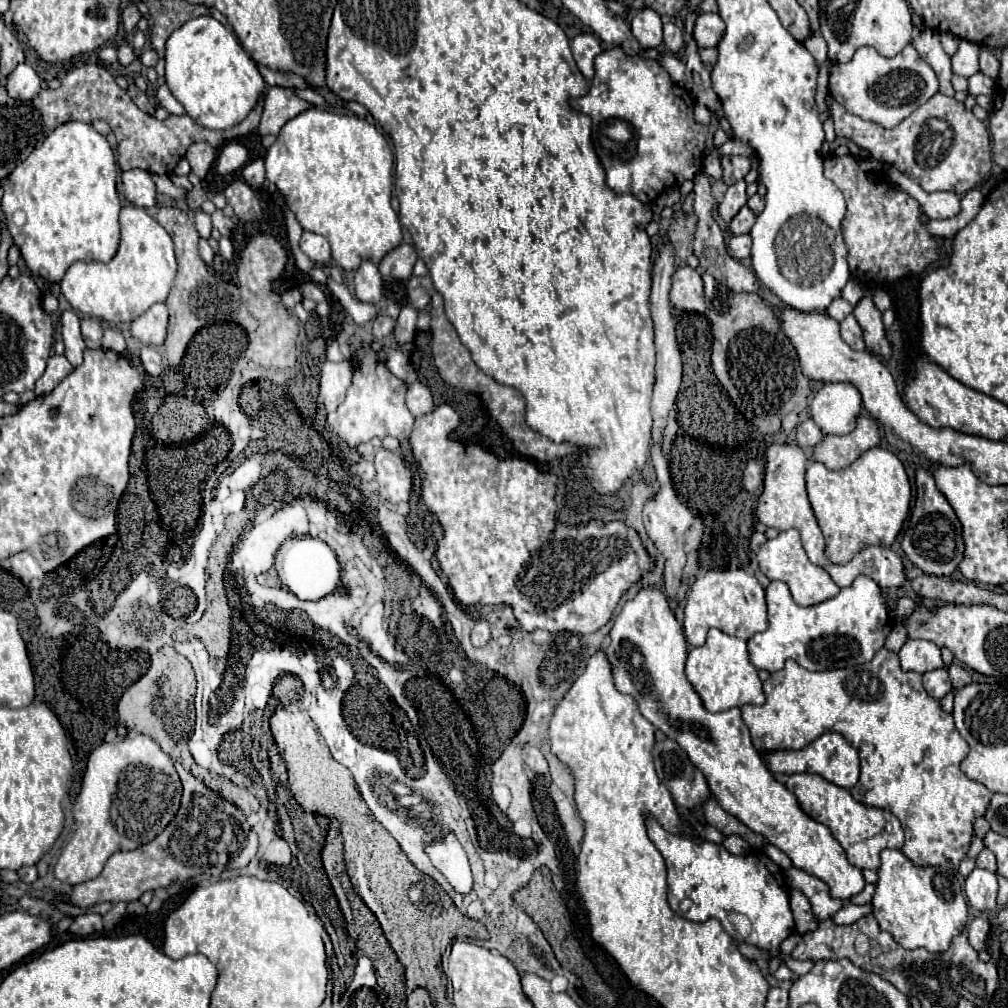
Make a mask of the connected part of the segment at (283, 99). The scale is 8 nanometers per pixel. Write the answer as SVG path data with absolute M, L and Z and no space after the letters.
M270 87L266 91L266 99L264 99L264 113L262 113L262 121L260 121L260 135L278 135L280 127L296 117L298 113L306 111L308 107L312 107L306 99L296 95L296 89L284 89L284 87Z

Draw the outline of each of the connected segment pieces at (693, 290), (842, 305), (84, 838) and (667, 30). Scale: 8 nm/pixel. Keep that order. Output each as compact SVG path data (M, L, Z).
M688 265L676 269L672 275L672 289L670 289L670 303L679 312L704 313L704 283L702 277Z
M836 299L836 303L832 303L832 307L828 307L828 315L834 321L842 321L848 313L852 313L852 307L844 299Z
M140 733L120 743L98 745L86 763L82 791L74 803L76 833L62 849L54 877L78 885L100 875L106 859L116 851L132 851L152 841L172 821L180 807L182 785L174 763L160 753L160 745Z
M666 23L666 25L664 25L664 45L666 45L670 51L674 51L674 53L684 45L682 31L680 31L674 23Z

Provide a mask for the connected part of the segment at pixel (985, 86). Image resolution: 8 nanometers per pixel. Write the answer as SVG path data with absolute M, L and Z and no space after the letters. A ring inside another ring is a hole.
M970 77L968 85L970 85L968 93L972 93L972 95L992 95L996 83L988 77Z

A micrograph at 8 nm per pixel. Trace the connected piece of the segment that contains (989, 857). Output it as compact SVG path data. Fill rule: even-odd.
M982 849L980 851L980 855L976 857L976 867L980 867L980 869L988 869L988 871L996 871L996 859L994 859L994 853L990 851L990 849Z

